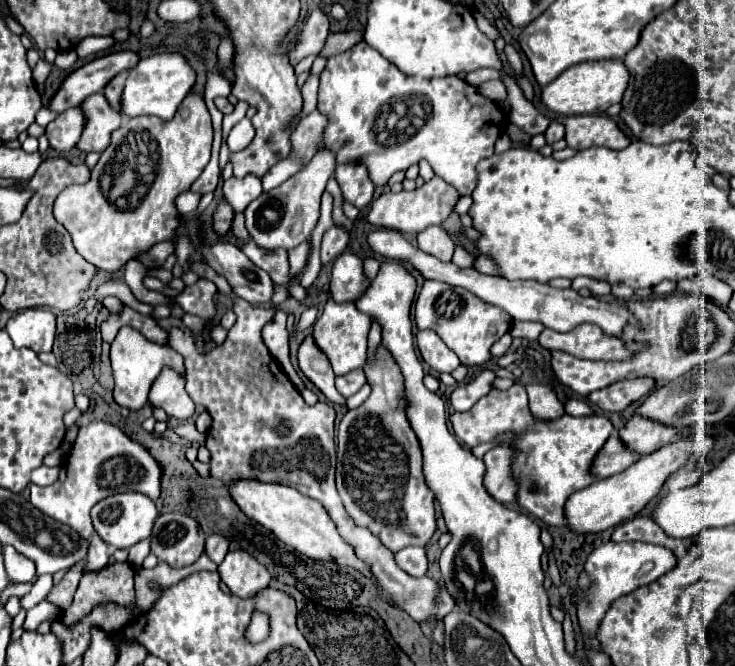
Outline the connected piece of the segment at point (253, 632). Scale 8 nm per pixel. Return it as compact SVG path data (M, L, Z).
M254 611L252 619L244 631L244 639L248 639L248 643L262 643L264 639L268 639L270 635L270 623L268 623L268 615Z

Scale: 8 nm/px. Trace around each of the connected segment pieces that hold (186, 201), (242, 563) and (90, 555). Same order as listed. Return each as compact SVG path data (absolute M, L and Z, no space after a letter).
M184 191L180 197L176 197L176 209L184 217L198 207L198 201L200 201L200 195L196 195L192 191Z
M230 551L218 565L218 573L236 597L254 597L272 581L268 569L244 551Z
M94 533L88 541L88 553L86 553L86 571L96 571L102 569L108 561L110 561L110 547L106 543L102 543L102 539Z

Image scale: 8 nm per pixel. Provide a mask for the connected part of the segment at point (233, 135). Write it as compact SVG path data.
M244 117L240 123L234 125L234 129L232 129L230 135L228 135L228 147L230 147L230 151L240 151L240 149L244 149L244 147L252 141L252 137L254 137L254 127L252 127L252 123Z

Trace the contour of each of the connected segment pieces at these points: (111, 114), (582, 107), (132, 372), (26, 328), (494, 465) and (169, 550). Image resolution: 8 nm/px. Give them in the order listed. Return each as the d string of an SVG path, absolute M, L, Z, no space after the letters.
M96 93L84 99L80 109L86 117L86 123L84 123L84 131L76 147L84 153L88 151L102 153L110 143L110 133L120 127L122 117L116 115L116 111L108 105L102 93Z
M620 59L578 63L570 69L566 69L556 81L546 85L540 93L540 101L548 111L556 113L558 117L604 113L610 105L620 103L622 93L628 87L628 79L630 79L630 73Z
M122 327L112 341L110 347L110 361L112 361L112 375L114 375L114 399L118 405L128 407L128 409L140 409L148 403L148 391L154 379L160 375L164 367L176 369L180 377L184 377L184 357L172 347L162 345L162 343L152 343L148 341L142 333L134 331L132 327Z
M26 309L8 319L6 331L18 349L28 347L36 353L52 351L56 317L48 309Z
M494 447L484 455L486 477L484 487L498 503L514 503L516 501L516 483L512 481L510 471L512 451L506 447Z
M184 513L158 515L150 541L158 561L172 567L192 565L204 553L204 533L200 525Z

